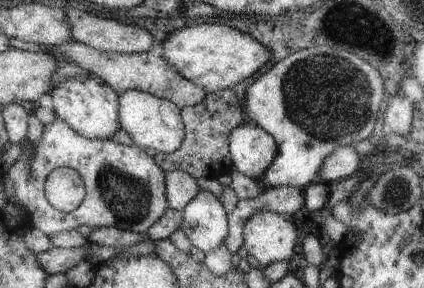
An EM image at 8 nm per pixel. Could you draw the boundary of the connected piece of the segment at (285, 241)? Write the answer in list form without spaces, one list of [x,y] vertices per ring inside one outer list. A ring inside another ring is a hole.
[[[256,211],[242,229],[244,248],[262,268],[286,261],[294,253],[296,229],[289,217],[272,211]]]

